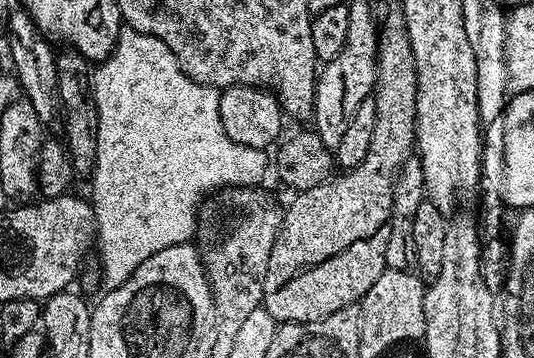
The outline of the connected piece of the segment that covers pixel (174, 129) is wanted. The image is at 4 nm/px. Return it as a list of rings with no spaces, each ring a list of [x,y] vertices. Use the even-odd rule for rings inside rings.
[[[122,29],[117,38],[115,48],[109,53],[108,59],[100,63],[99,68],[93,70],[93,95],[95,104],[101,111],[101,128],[99,131],[99,149],[97,159],[93,165],[91,181],[93,181],[93,215],[97,217],[96,241],[101,242],[101,266],[99,265],[99,282],[105,290],[119,288],[143,264],[143,260],[151,260],[155,252],[163,252],[163,248],[171,248],[175,244],[189,242],[199,230],[199,211],[207,196],[218,190],[225,189],[230,184],[257,184],[261,178],[261,162],[267,157],[264,150],[252,150],[243,144],[235,144],[231,136],[227,136],[223,128],[223,122],[219,120],[219,100],[221,90],[216,86],[204,86],[195,80],[191,80],[184,74],[183,68],[179,68],[179,60],[155,36],[144,34],[138,30]]]

